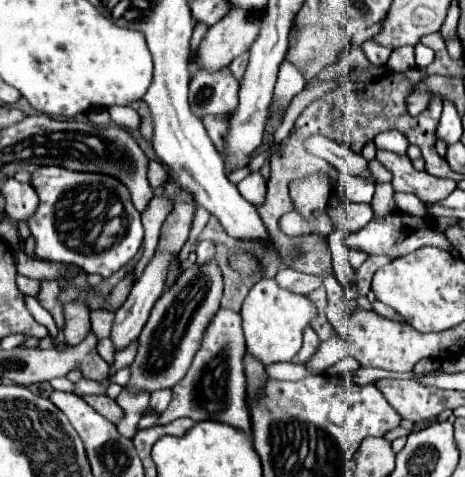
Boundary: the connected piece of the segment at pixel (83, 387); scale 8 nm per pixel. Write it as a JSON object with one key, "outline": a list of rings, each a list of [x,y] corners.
{"outline":[[[81,379],[75,383],[75,393],[77,395],[105,395],[107,393],[107,387],[99,381],[93,381],[93,379]]]}

